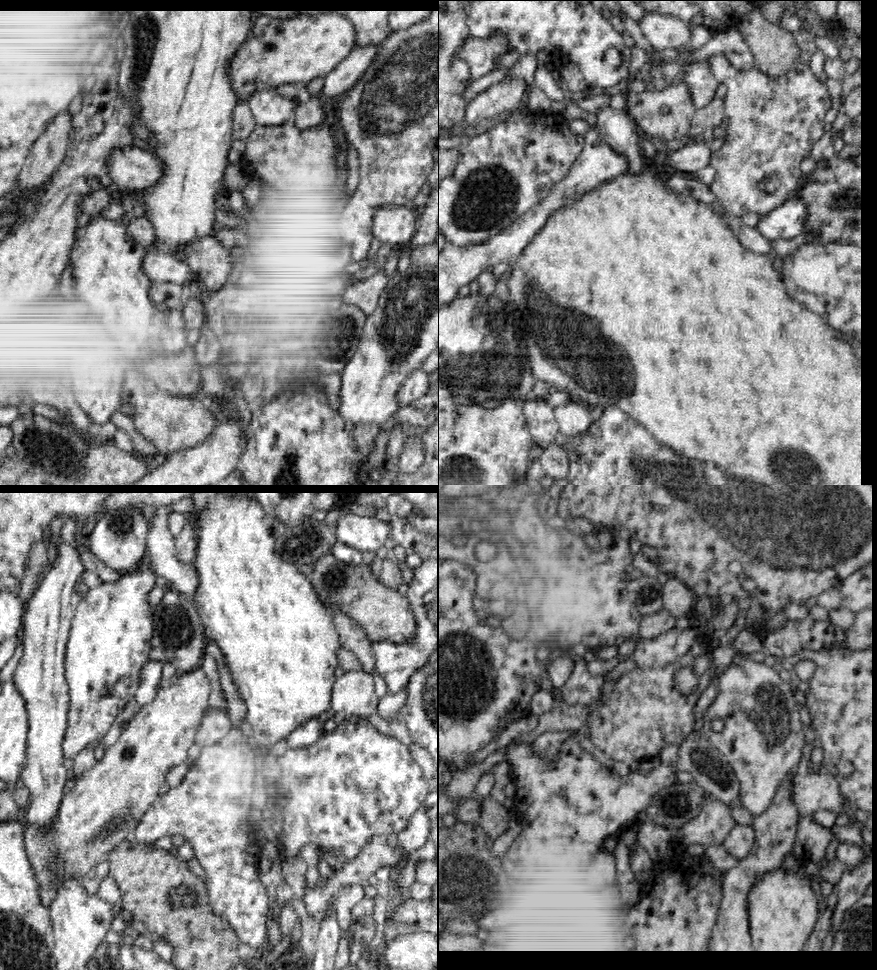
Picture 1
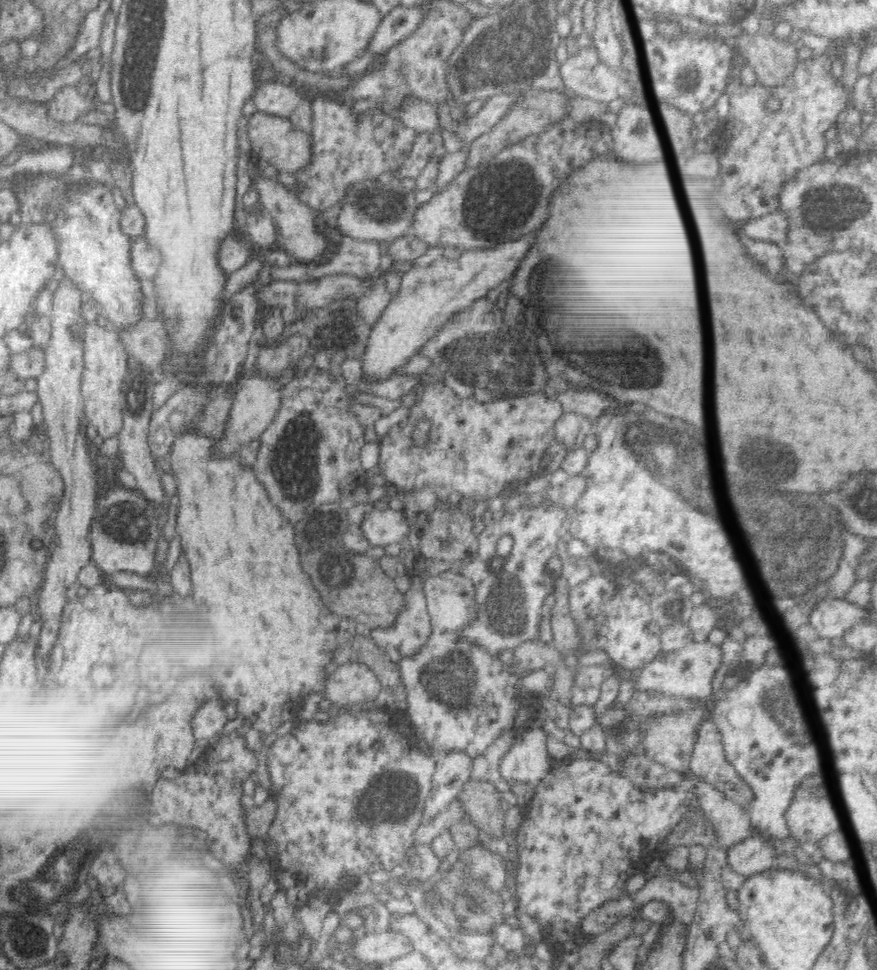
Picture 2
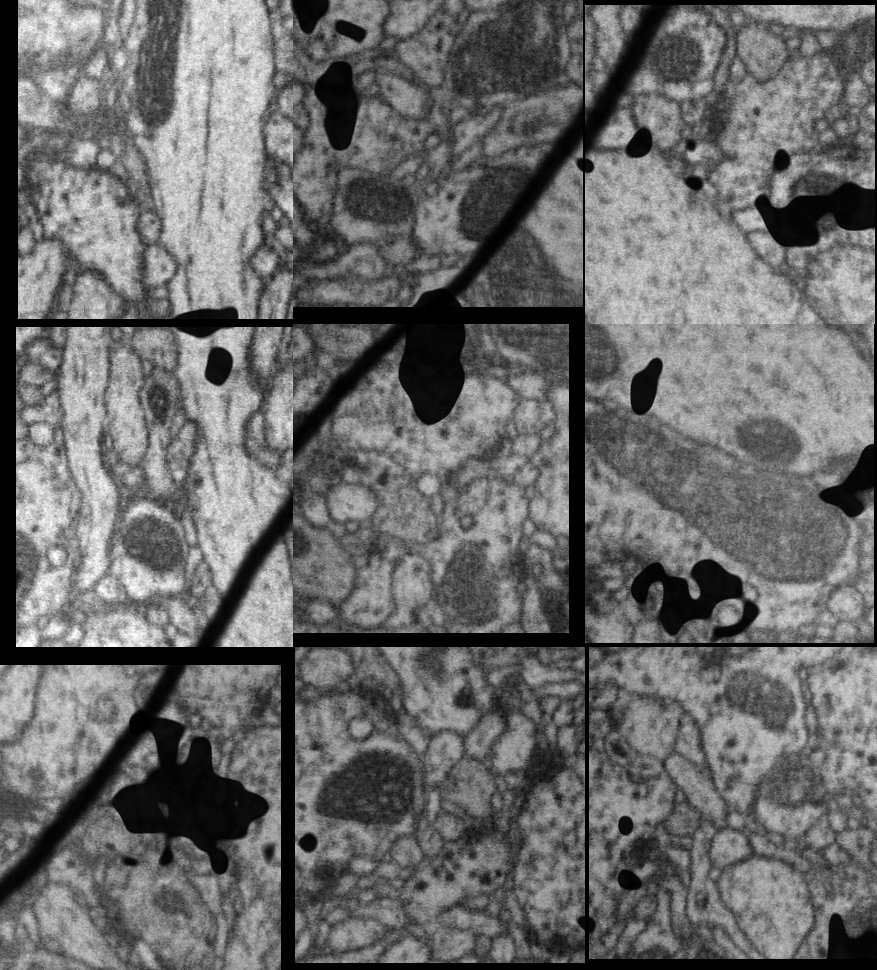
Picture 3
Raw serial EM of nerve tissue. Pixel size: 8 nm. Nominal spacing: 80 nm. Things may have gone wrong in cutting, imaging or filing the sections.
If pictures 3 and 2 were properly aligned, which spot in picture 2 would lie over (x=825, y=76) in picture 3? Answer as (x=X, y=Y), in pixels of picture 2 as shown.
(x=832, y=86)

